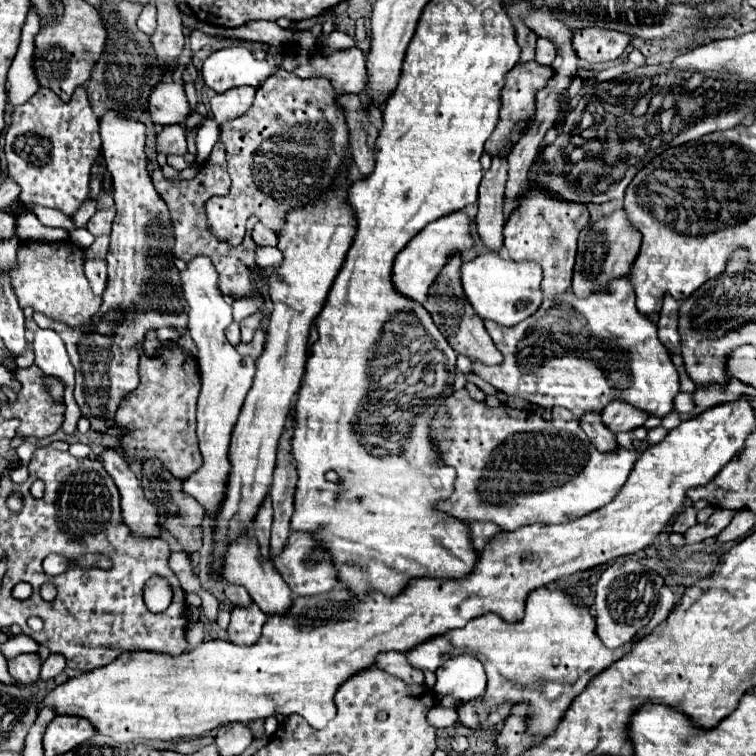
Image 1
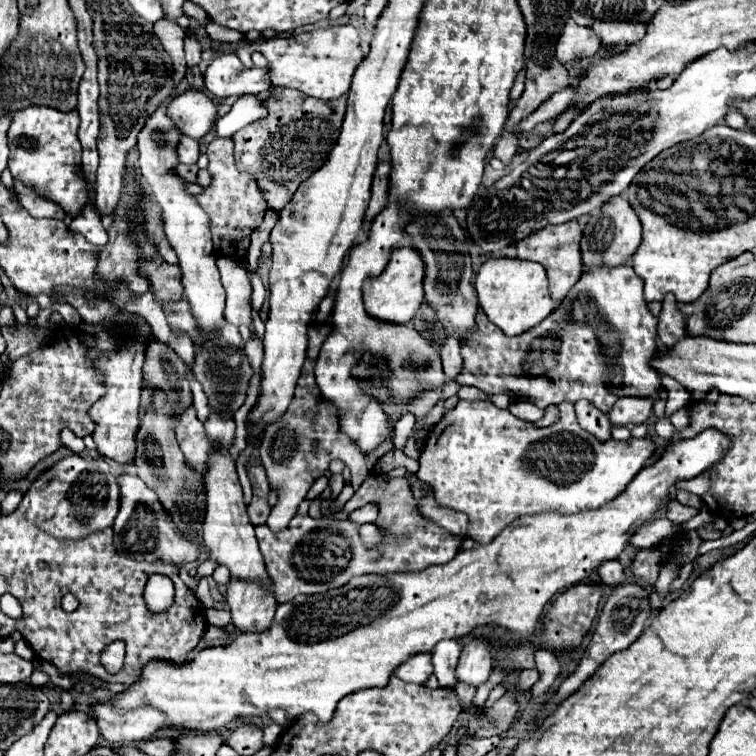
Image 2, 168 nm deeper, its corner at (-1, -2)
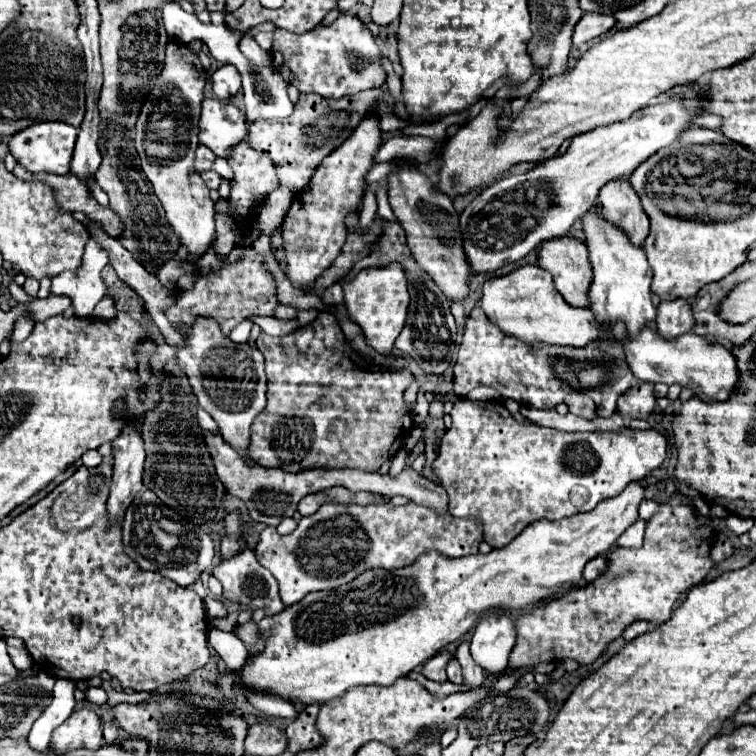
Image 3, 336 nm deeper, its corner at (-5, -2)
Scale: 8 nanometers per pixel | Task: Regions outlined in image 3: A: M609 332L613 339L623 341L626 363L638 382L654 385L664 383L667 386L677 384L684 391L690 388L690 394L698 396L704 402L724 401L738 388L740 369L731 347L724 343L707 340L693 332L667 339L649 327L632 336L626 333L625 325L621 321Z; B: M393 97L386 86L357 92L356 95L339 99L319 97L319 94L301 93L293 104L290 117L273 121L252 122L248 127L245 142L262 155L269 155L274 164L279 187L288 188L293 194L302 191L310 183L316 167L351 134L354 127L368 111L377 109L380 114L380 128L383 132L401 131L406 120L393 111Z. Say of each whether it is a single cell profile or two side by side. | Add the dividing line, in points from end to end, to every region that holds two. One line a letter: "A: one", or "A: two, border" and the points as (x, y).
A: one
B: one

